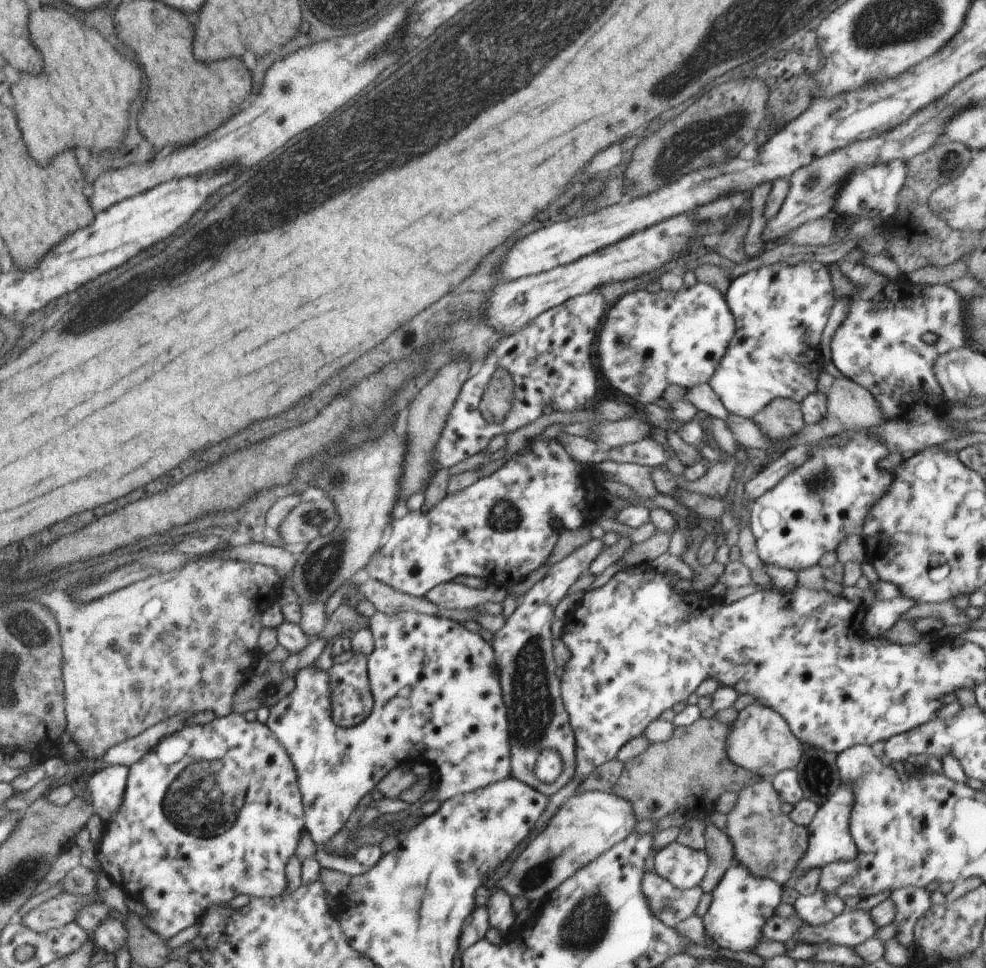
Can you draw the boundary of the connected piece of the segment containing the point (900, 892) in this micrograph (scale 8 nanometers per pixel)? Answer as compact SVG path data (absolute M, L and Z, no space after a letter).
M906 886L892 891L889 900L896 906L893 922L896 926L895 938L898 944L910 950L914 926L932 906L931 893L920 886Z

